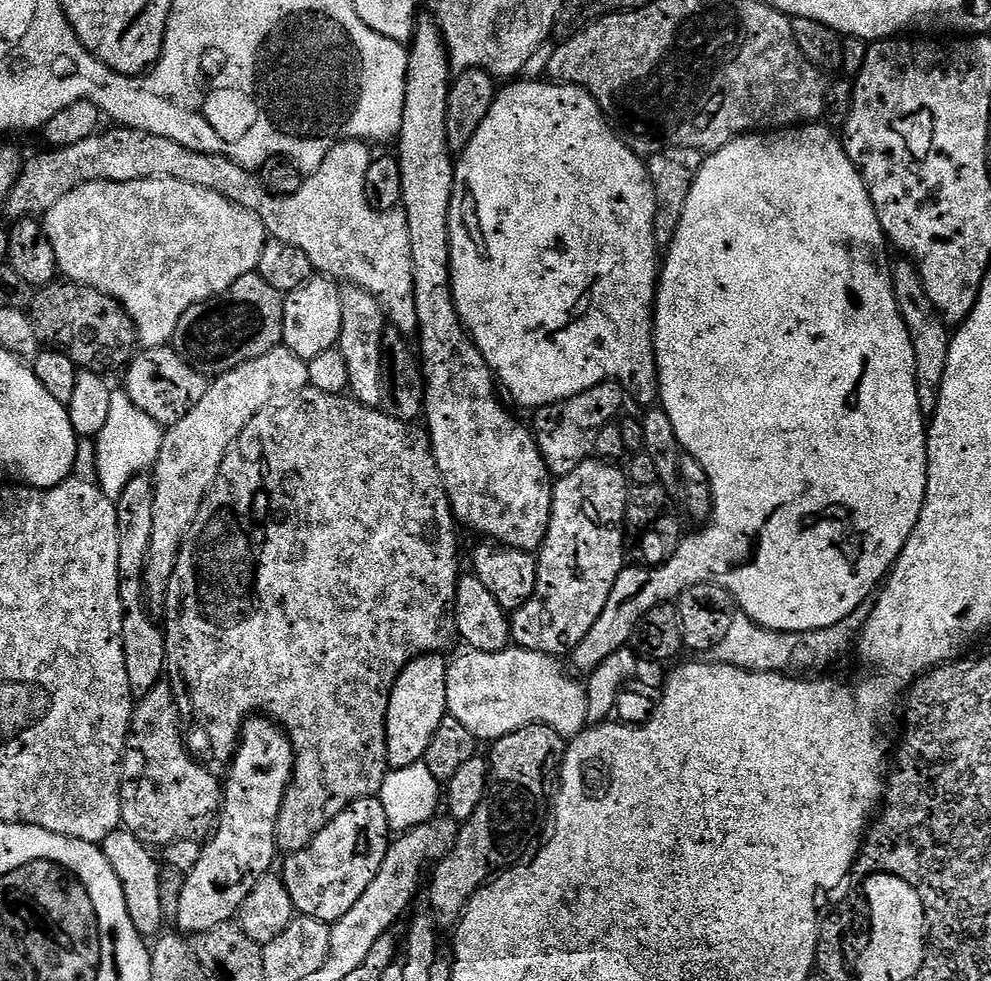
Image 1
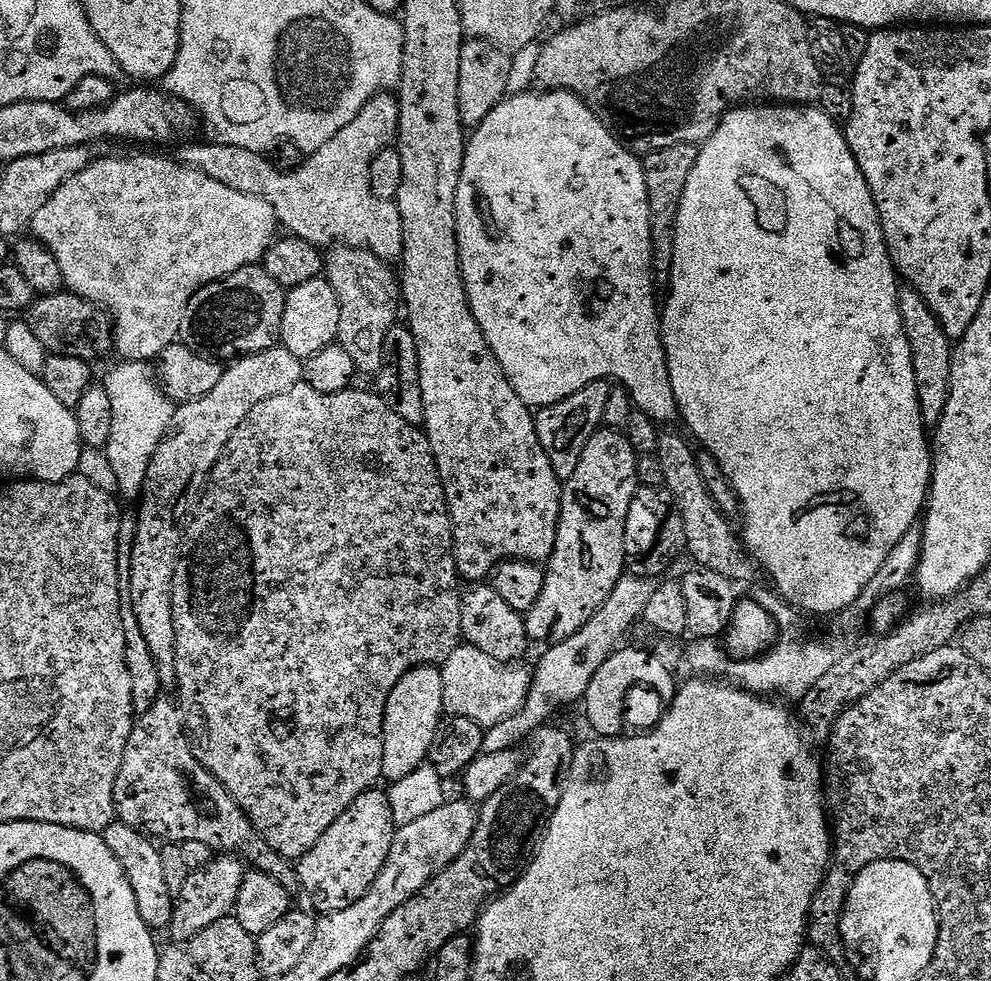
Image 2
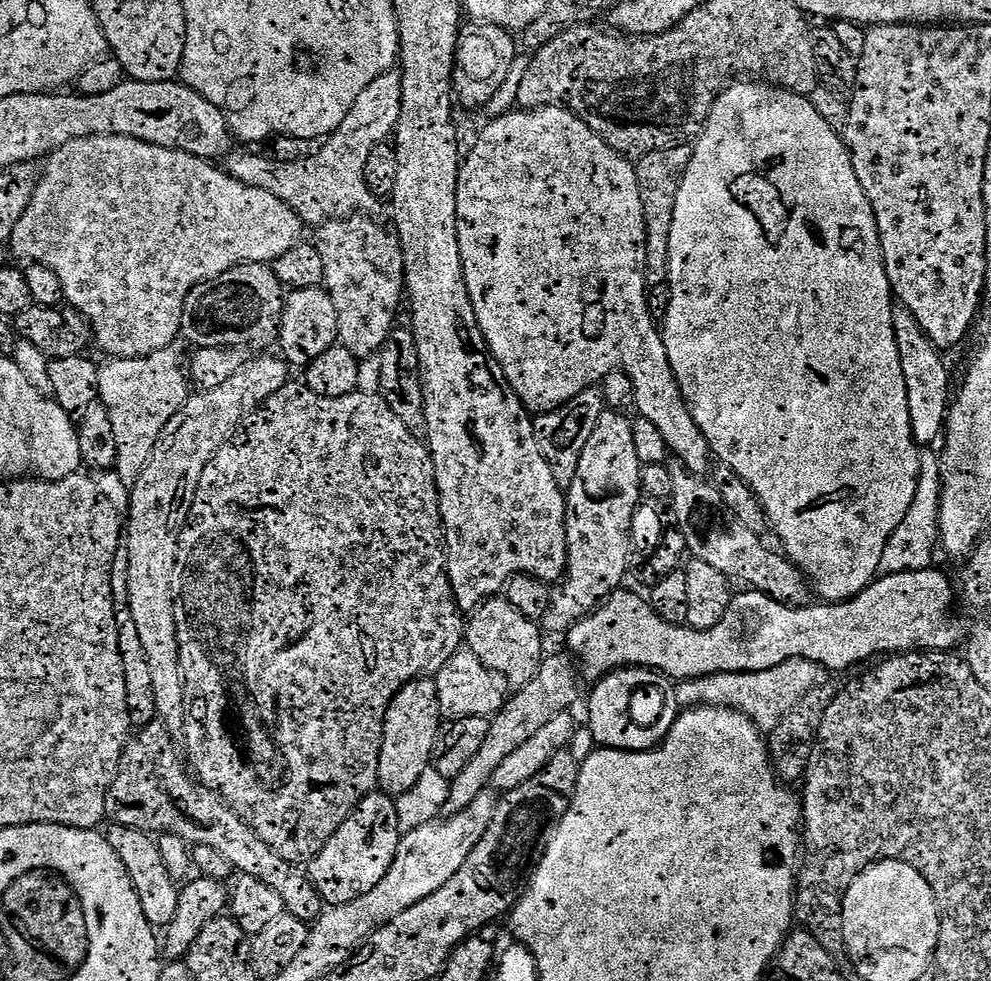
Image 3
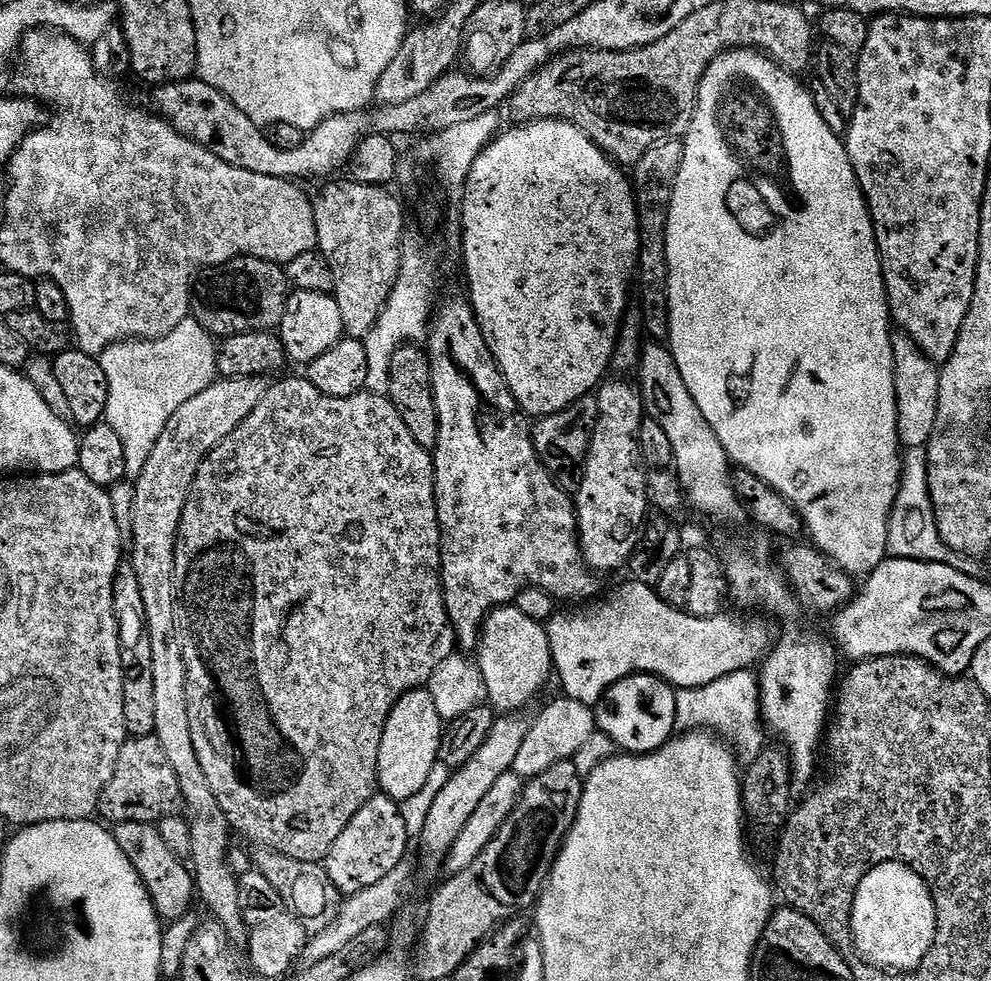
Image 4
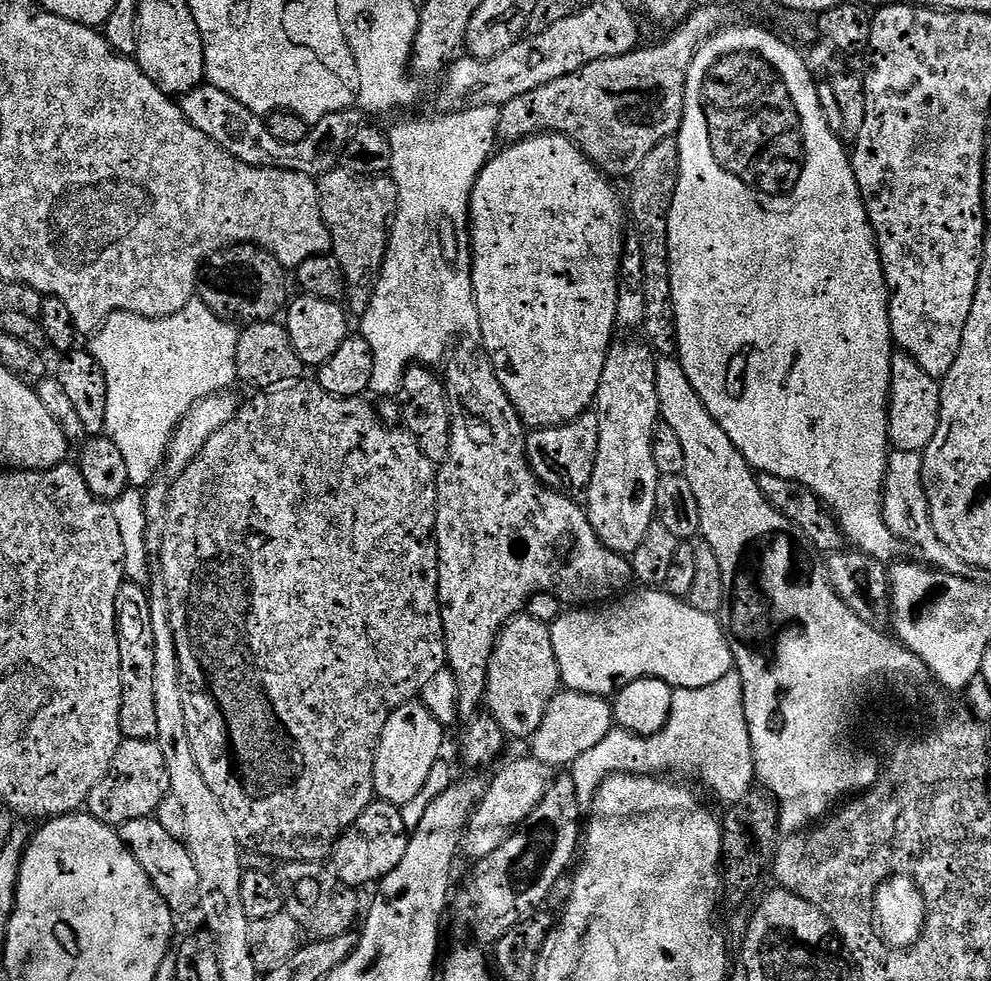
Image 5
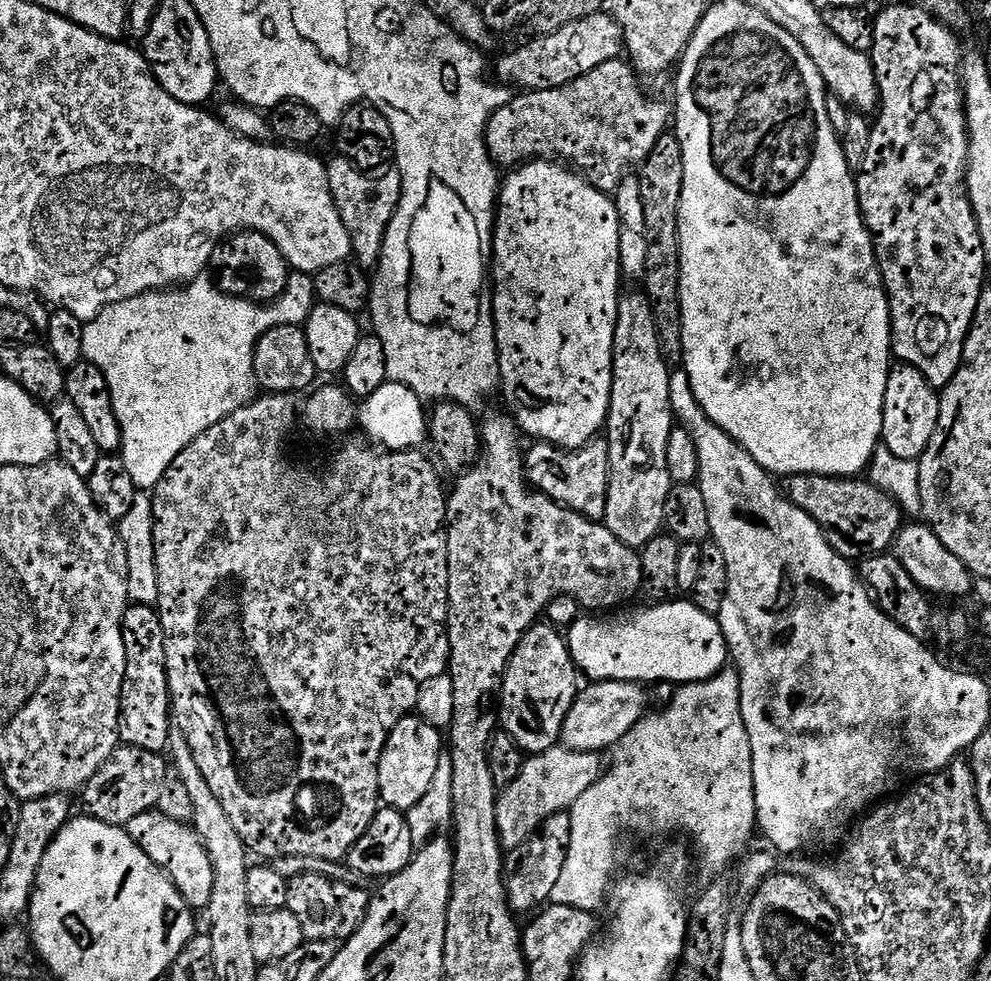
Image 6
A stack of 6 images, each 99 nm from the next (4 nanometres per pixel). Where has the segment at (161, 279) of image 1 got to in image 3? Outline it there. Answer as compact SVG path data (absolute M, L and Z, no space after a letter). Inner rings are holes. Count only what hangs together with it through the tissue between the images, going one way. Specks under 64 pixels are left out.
M130 136L78 138L54 150L43 164L36 181L36 189L29 205L26 206L26 212L22 214L22 218L18 218L18 226L14 226L14 234L10 241L11 255L15 259L17 256L18 259L24 260L23 262L50 266L50 270L54 270L54 274L62 278L65 301L88 319L88 325L92 327L94 344L97 344L108 358L133 360L136 356L149 356L163 348L173 347L177 343L175 340L180 336L184 303L190 290L194 290L194 286L218 278L218 274L226 274L226 270L237 268L239 264L271 265L273 260L282 258L286 250L301 243L303 236L300 235L306 231L304 221L298 218L293 208L282 202L282 198L270 194L270 190L258 190L258 186L246 186L246 182L238 182L238 178L225 172L223 167L198 158L194 154L186 154L177 148L154 146L138 138Z

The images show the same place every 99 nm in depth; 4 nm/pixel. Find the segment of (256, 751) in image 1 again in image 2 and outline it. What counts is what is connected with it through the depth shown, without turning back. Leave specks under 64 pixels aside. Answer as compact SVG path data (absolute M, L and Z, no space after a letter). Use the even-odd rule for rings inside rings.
M232 854L217 855L206 867L189 871L186 886L182 886L182 890L174 897L172 906L170 935L176 939L173 941L177 945L187 945L198 934L202 934L206 926L214 926L214 922L235 913L238 890L242 890L245 871L245 861Z

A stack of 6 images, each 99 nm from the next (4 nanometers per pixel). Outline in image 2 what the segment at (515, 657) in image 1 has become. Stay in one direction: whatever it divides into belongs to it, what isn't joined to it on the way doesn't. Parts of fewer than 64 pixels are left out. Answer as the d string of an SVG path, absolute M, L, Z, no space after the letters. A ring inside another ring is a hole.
M461 646L452 651L450 658L442 665L442 698L448 716L470 718L487 730L498 722L519 712L526 702L532 685L532 672L523 668L523 663L504 664L482 654L482 650L471 646Z

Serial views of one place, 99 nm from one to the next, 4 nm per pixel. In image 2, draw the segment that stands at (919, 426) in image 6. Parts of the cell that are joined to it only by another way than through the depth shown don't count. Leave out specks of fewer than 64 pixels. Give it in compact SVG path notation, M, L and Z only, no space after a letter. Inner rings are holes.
M910 286L900 288L898 306L902 314L902 326L906 334L906 342L910 342L912 361L914 362L914 382L918 390L918 406L922 414L925 429L935 429L946 410L946 402L952 389L952 350L953 341L948 339L946 330L938 322L938 318L926 306L922 294Z

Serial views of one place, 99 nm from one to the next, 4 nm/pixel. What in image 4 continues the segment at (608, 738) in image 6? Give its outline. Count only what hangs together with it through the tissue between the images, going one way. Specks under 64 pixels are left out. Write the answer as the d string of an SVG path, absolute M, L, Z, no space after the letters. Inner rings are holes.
M565 696L552 701L529 725L526 738L519 747L512 772L522 780L529 780L552 769L558 762L572 760L595 732L593 711L577 700Z

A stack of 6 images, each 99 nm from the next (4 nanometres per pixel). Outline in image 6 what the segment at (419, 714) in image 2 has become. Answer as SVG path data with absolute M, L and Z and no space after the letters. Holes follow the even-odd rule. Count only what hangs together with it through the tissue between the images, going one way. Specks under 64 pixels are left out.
M403 718L398 721L392 732L388 734L388 740L377 762L379 803L402 813L414 809L428 793L428 787L438 775L439 768L436 767L440 764L440 740L442 744L442 732L439 732L432 722L409 719Z

